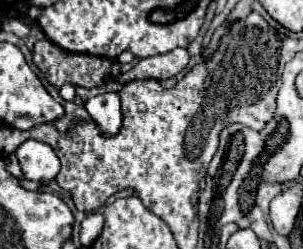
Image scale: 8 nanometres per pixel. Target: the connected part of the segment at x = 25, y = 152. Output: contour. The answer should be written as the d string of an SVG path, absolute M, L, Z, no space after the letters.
M26 139L18 149L16 157L22 167L24 179L50 183L60 171L60 159L56 157L54 149L48 143Z

